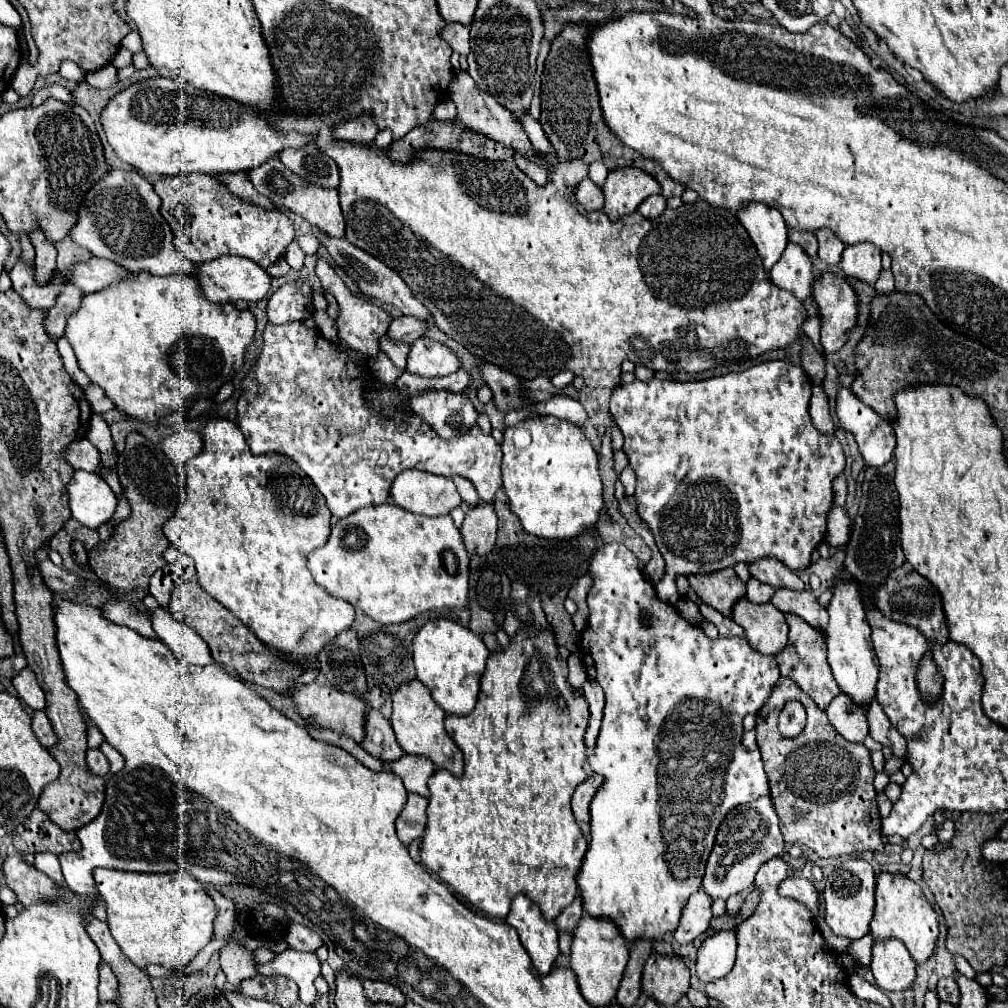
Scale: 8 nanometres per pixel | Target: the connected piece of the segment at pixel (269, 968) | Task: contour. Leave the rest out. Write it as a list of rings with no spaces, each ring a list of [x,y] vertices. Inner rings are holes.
[[[285,949],[271,963],[259,965],[259,975],[283,975],[299,985],[299,997],[305,1005],[317,1001],[317,989],[313,985],[315,977],[321,973],[321,961],[315,953]]]

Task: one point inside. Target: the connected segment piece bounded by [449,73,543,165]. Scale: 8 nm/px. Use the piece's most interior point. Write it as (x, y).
(479, 111)

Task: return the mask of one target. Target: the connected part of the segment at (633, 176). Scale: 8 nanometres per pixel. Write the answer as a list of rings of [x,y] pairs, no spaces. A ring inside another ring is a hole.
[[[625,167],[609,171],[607,181],[603,185],[603,195],[605,195],[603,213],[607,213],[611,221],[615,221],[623,215],[637,211],[641,201],[659,193],[661,193],[659,183],[641,169]]]

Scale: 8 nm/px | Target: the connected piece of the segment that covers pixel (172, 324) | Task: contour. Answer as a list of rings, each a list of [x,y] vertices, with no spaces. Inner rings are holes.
[[[137,273],[135,279],[129,279],[129,281],[121,281],[117,285],[111,285],[109,289],[103,289],[95,295],[85,295],[83,301],[81,301],[81,307],[75,315],[69,317],[67,321],[67,329],[65,329],[65,337],[69,341],[69,345],[73,347],[75,351],[75,357],[79,361],[79,367],[81,371],[91,379],[93,385],[99,385],[107,397],[115,403],[115,407],[125,413],[127,417],[131,419],[137,419],[137,421],[143,421],[143,423],[149,423],[149,425],[155,425],[161,421],[161,417],[173,413],[173,411],[179,411],[181,408],[191,409],[193,401],[195,399],[211,399],[217,395],[217,391],[233,381],[237,377],[237,373],[241,371],[243,363],[245,363],[245,353],[247,353],[247,347],[253,345],[255,341],[255,315],[245,309],[245,311],[237,311],[233,305],[217,305],[217,303],[211,303],[207,301],[201,291],[199,291],[199,285],[195,283],[195,277],[191,275],[165,275],[165,277],[155,277],[155,275],[149,275],[149,273]]]

